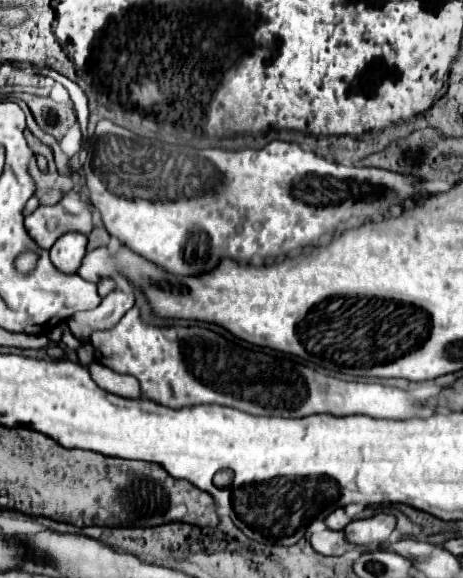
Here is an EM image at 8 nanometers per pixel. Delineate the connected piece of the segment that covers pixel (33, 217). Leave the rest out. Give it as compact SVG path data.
M77 183L75 189L69 191L57 205L39 205L31 215L25 217L25 229L39 247L49 249L59 239L59 235L67 231L89 233L93 229L89 203L79 201L79 191L81 187Z

